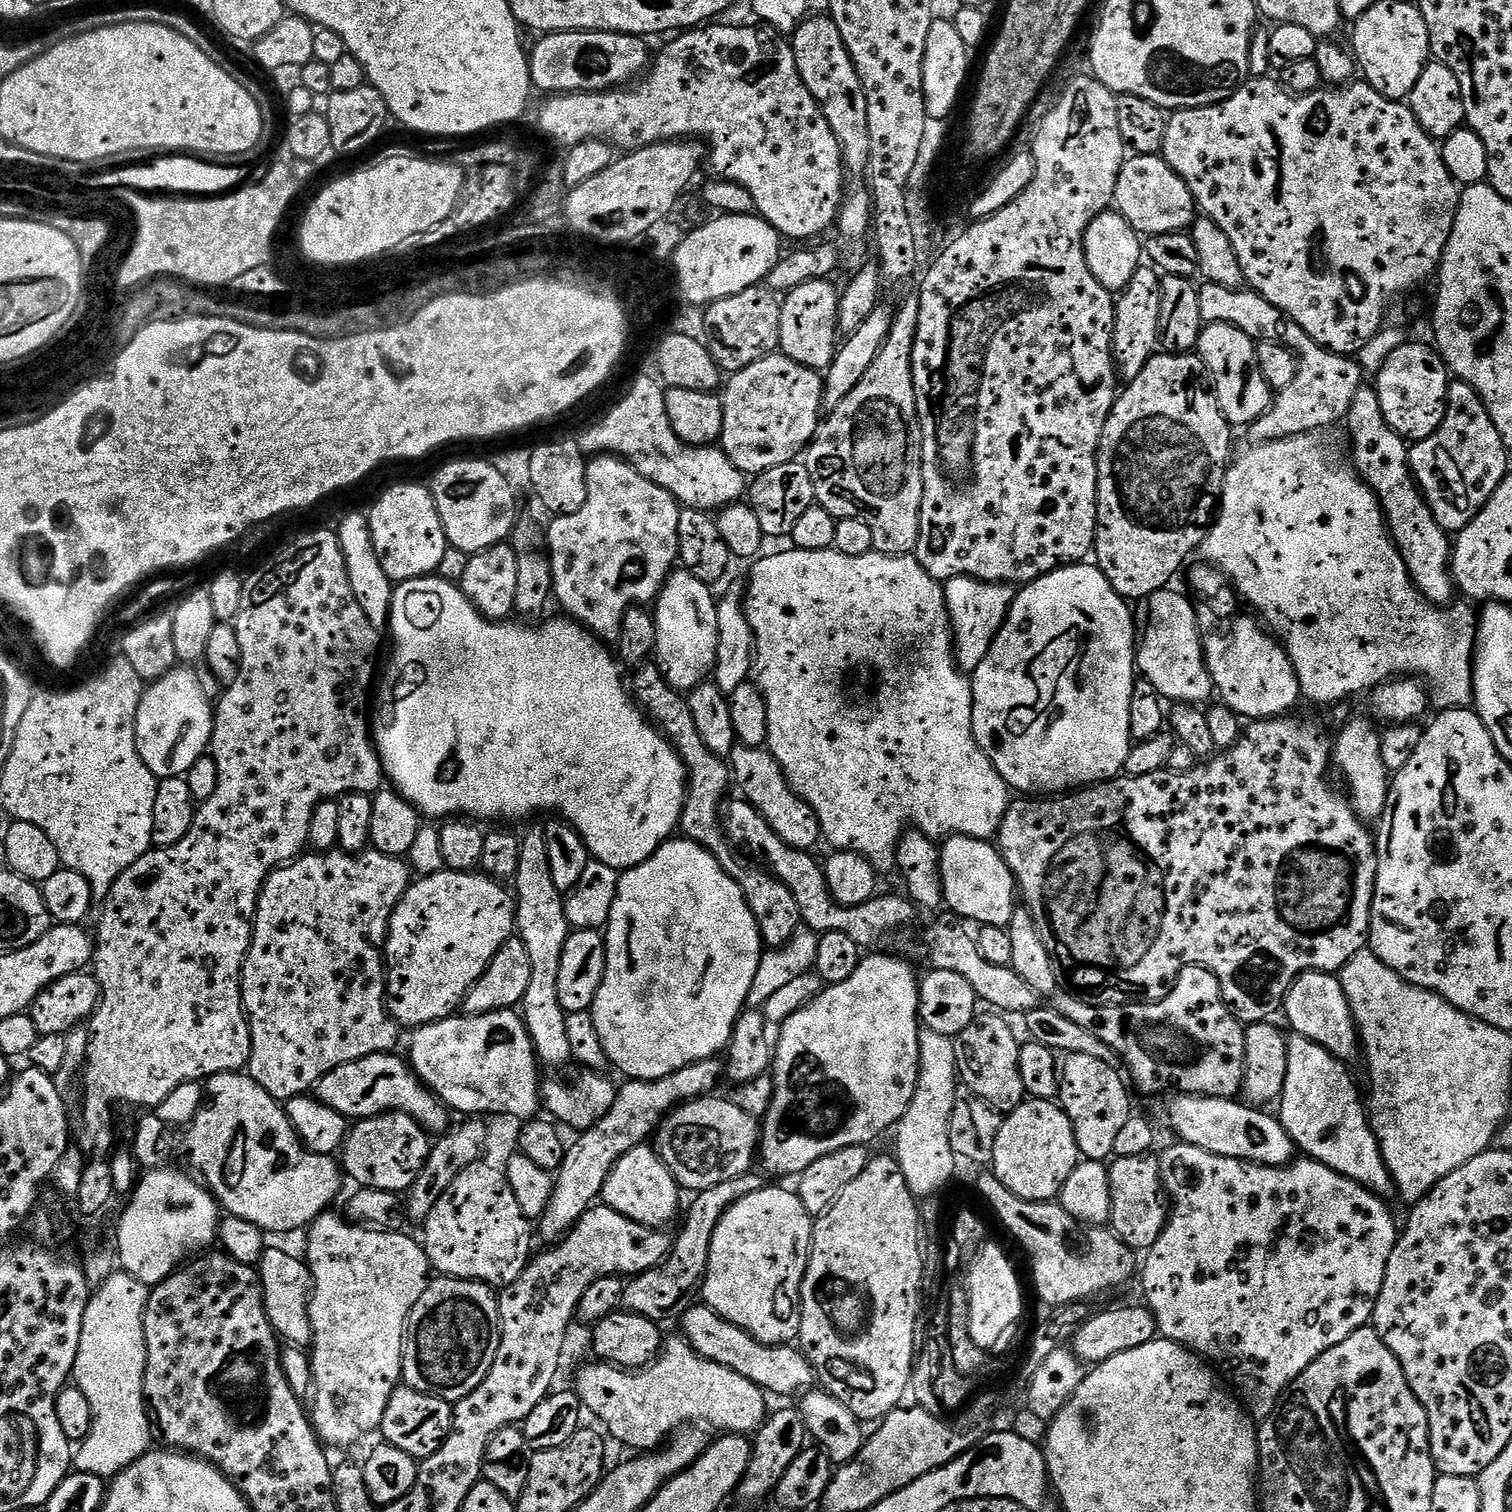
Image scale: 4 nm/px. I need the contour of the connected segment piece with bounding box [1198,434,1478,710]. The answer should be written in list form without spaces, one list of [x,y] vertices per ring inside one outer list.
[[[1316,434],[1287,436],[1281,440],[1265,440],[1257,443],[1257,448],[1249,450],[1245,456],[1237,455],[1229,463],[1228,473],[1224,479],[1224,495],[1220,498],[1218,515],[1208,530],[1208,536],[1200,545],[1199,555],[1204,555],[1209,565],[1220,569],[1228,577],[1233,588],[1241,597],[1244,596],[1264,615],[1267,627],[1278,637],[1279,643],[1288,651],[1288,657],[1296,671],[1301,693],[1308,696],[1316,704],[1332,704],[1335,700],[1344,700],[1347,696],[1356,696],[1359,692],[1371,693],[1372,689],[1388,683],[1393,678],[1423,678],[1430,683],[1430,700],[1437,709],[1472,708],[1476,694],[1472,677],[1472,662],[1476,654],[1476,638],[1478,635],[1478,616],[1468,608],[1457,606],[1444,607],[1429,604],[1421,596],[1408,572],[1406,562],[1396,549],[1396,543],[1386,527],[1384,509],[1372,492],[1372,487],[1361,480],[1355,467],[1347,459],[1344,460]]]

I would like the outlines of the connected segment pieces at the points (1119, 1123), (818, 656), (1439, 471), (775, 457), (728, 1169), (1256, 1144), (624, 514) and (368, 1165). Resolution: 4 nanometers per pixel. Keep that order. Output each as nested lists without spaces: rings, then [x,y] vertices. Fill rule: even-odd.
[[[1081,1052],[1065,1055],[1062,1060],[1058,1103],[1074,1126],[1078,1150],[1085,1160],[1107,1161],[1112,1156],[1122,1126],[1126,1126],[1134,1112],[1132,1100],[1128,1097],[1129,1085],[1112,1066],[1109,1061],[1090,1058],[1090,1054]]]
[[[792,546],[789,549],[789,552],[776,552],[773,556],[761,555],[751,565],[752,581],[747,581],[746,584],[746,611],[752,633],[756,636],[754,664],[758,676],[760,672],[758,687],[766,698],[768,710],[766,747],[782,766],[790,786],[818,814],[821,837],[825,841],[829,840],[833,849],[857,852],[859,856],[869,860],[880,874],[897,867],[896,848],[909,825],[915,831],[933,838],[966,835],[991,841],[999,833],[1000,823],[1008,812],[1010,789],[974,738],[972,682],[956,663],[952,621],[948,618],[941,581],[926,574],[915,555],[887,556],[873,550],[861,556],[851,556],[842,554],[833,547],[826,550],[802,550]],[[852,668],[876,672],[876,693],[872,696],[872,704],[851,704],[844,697],[844,676],[850,675]]]
[[[1452,382],[1448,385],[1448,409],[1442,426],[1430,438],[1417,440],[1409,447],[1408,464],[1416,478],[1420,491],[1428,501],[1434,518],[1449,534],[1458,534],[1486,506],[1486,502],[1498,490],[1498,486],[1509,475],[1508,452],[1504,439],[1498,434],[1480,395],[1469,384]]]
[[[773,354],[746,366],[741,372],[731,373],[729,380],[732,381],[729,384],[727,381],[722,388],[724,429],[719,443],[730,462],[734,462],[734,466],[738,466],[740,472],[759,474],[774,466],[793,463],[799,457],[796,455],[799,452],[801,455],[815,440],[822,423],[824,408],[824,382],[821,373],[802,366],[783,354]]]
[[[709,1094],[700,1097],[698,1100],[690,1100],[675,1109],[674,1114],[669,1115],[663,1121],[662,1133],[668,1140],[677,1140],[680,1145],[672,1144],[668,1153],[663,1153],[662,1159],[676,1177],[676,1183],[681,1189],[692,1191],[692,1194],[699,1194],[722,1184],[730,1182],[739,1176],[744,1176],[753,1171],[752,1163],[758,1160],[758,1145],[762,1140],[762,1128],[758,1120],[746,1113],[735,1104],[732,1098],[719,1100],[716,1094]]]
[[[1187,1094],[1175,1095],[1168,1106],[1168,1122],[1176,1132],[1177,1139],[1183,1143],[1198,1146],[1208,1153],[1218,1154],[1220,1157],[1244,1160],[1248,1163],[1262,1164],[1268,1167],[1284,1167],[1291,1163],[1296,1156],[1296,1147],[1293,1140],[1280,1124],[1275,1115],[1268,1115],[1263,1109],[1240,1104],[1241,1101],[1229,1097],[1190,1096]]]
[[[600,454],[588,460],[588,497],[586,506],[574,514],[555,517],[546,528],[546,548],[552,562],[552,591],[555,603],[565,608],[577,624],[583,624],[601,638],[619,637],[628,609],[648,606],[659,596],[668,577],[677,567],[678,518],[681,505],[662,486],[650,482],[638,470],[611,454]]]
[[[383,1112],[380,1116],[369,1116],[351,1125],[348,1139],[342,1149],[342,1168],[357,1180],[360,1188],[377,1188],[380,1192],[404,1194],[411,1189],[426,1166],[430,1151],[430,1136],[423,1124],[401,1112]]]

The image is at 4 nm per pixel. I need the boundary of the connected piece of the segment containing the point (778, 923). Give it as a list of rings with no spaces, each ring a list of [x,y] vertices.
[[[649,662],[635,669],[633,676],[636,677],[630,680],[630,688],[636,703],[667,736],[688,772],[688,787],[684,798],[684,810],[680,815],[679,831],[687,839],[706,849],[722,866],[725,876],[734,878],[734,882],[738,882],[758,922],[760,939],[765,945],[769,949],[786,946],[786,942],[790,942],[802,927],[798,902],[794,902],[794,894],[790,894],[790,890],[786,890],[783,882],[777,880],[771,872],[741,859],[737,849],[729,842],[728,835],[724,833],[722,809],[729,795],[728,784],[730,788],[733,783],[729,761],[714,754],[714,750],[710,750],[710,746],[702,742],[702,734],[698,734],[698,726],[694,723],[694,714],[690,714],[687,699],[668,685],[667,678],[655,663]]]

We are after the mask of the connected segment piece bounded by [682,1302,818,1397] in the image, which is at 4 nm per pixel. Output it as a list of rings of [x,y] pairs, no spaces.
[[[697,1302],[693,1308],[685,1307],[683,1339],[687,1340],[693,1352],[710,1362],[718,1362],[718,1366],[726,1366],[734,1370],[734,1374],[742,1374],[742,1378],[750,1378],[765,1393],[776,1396],[792,1396],[815,1389],[818,1384],[816,1369],[812,1361],[804,1355],[799,1347],[792,1344],[763,1344],[758,1342],[742,1326],[734,1326],[726,1318],[722,1318],[713,1308],[703,1302]]]

